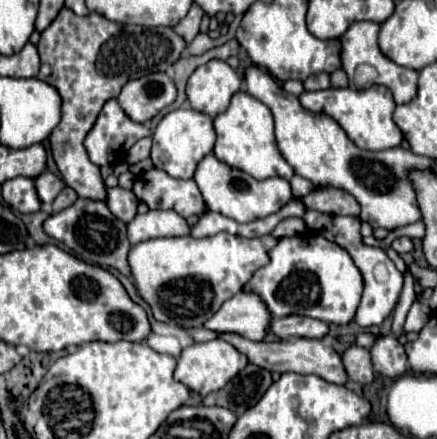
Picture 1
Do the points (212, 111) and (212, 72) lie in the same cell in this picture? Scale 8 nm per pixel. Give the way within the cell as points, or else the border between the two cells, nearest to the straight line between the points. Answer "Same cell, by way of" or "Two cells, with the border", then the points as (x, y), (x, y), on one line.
Same cell, by way of (214, 103)

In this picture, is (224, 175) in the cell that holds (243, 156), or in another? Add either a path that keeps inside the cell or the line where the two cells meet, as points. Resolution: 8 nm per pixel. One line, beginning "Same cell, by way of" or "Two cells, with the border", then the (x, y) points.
Two cells, with the border (213, 153), (220, 162), (224, 162), (230, 168), (242, 170), (242, 172), (246, 172), (246, 174), (250, 174), (250, 176), (258, 180), (277, 177)

